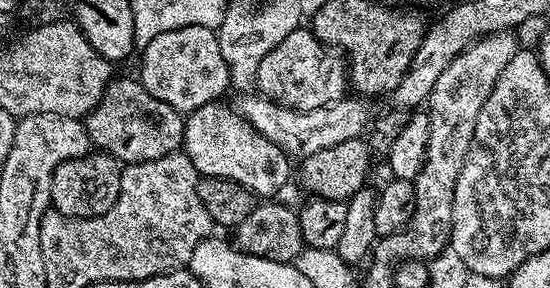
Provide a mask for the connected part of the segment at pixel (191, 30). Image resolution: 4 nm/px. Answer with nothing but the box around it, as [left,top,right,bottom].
[139,25,230,114]

